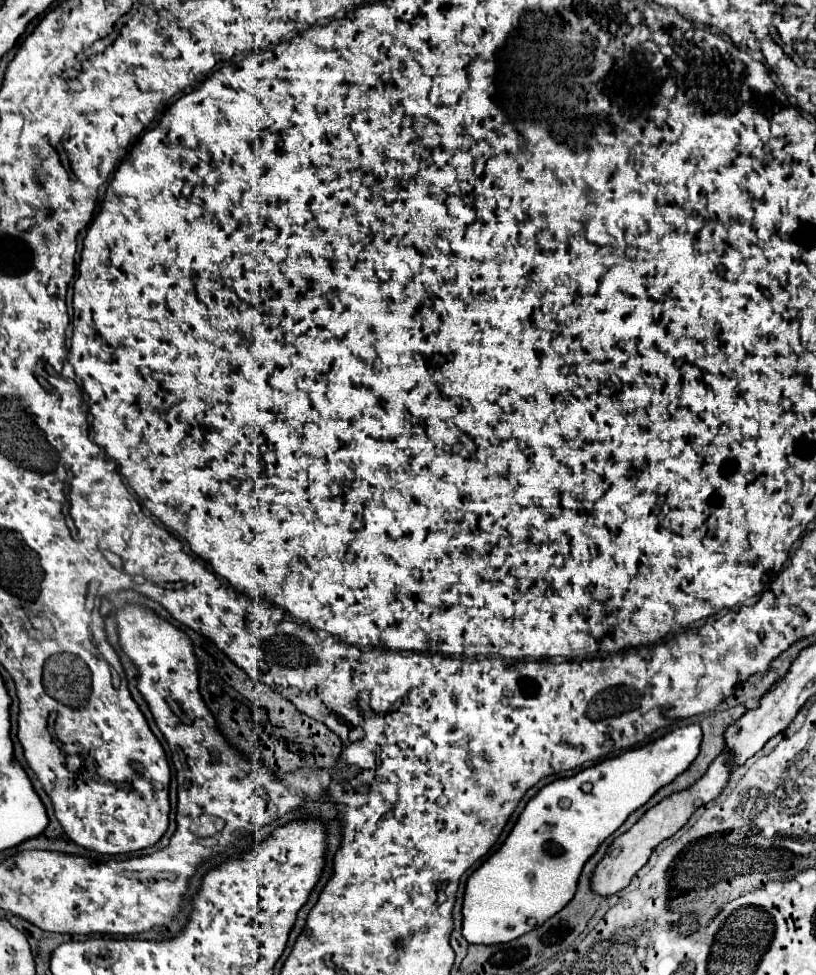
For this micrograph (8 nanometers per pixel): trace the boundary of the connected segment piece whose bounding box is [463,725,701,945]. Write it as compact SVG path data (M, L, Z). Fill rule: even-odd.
M687 725L679 727L665 737L659 737L643 747L629 749L617 757L611 757L607 761L601 761L589 769L579 771L577 775L555 779L549 785L545 785L523 809L519 815L511 835L505 839L501 849L493 853L477 871L471 873L465 887L463 897L463 937L469 943L483 943L483 945L497 945L497 943L509 943L527 931L531 927L525 923L527 917L537 919L537 925L553 917L557 911L561 911L577 889L579 873L585 865L585 861L597 851L597 847L613 833L617 831L623 821L645 805L657 789L671 783L677 775L681 775L697 757L701 745L701 727L699 725Z

